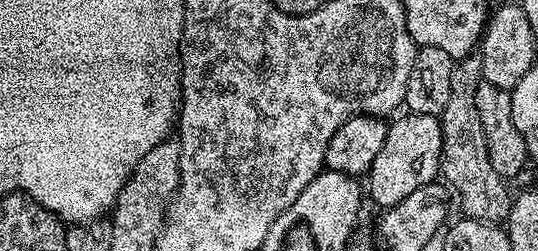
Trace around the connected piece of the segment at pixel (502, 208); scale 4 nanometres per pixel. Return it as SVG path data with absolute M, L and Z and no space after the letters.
M472 52L456 61L453 80L449 82L449 104L445 104L439 118L443 133L441 178L454 193L455 190L459 193L462 217L475 218L478 222L503 224L511 211L513 194L512 191L507 191L508 183L497 172L497 168L493 168L493 160L489 160L485 128L481 128L481 116L477 113L477 88L482 81L478 53Z

